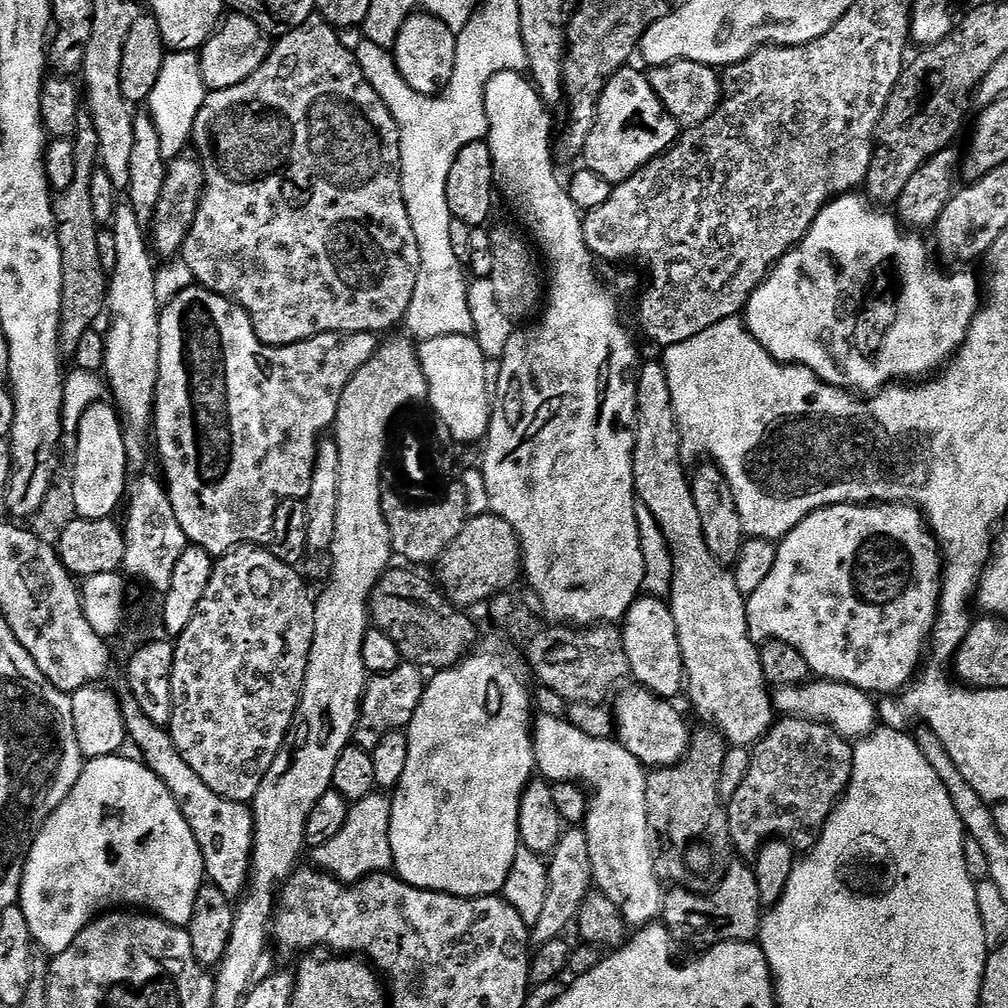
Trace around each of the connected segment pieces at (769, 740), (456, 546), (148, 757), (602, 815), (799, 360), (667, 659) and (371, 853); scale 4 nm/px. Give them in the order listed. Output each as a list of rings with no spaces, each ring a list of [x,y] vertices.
[[[784,716],[777,719],[772,725],[772,729],[762,737],[758,743],[751,749],[752,761],[750,762],[750,770],[746,773],[746,778],[742,781],[742,786],[738,786],[731,793],[732,797],[727,797],[726,807],[728,810],[728,821],[730,822],[730,838],[732,839],[732,847],[735,855],[740,858],[755,857],[760,851],[760,847],[767,840],[784,840],[787,844],[792,845],[797,850],[810,850],[816,845],[816,840],[822,834],[824,823],[830,818],[830,814],[835,810],[837,804],[840,803],[844,791],[848,788],[848,783],[852,777],[852,750],[853,745],[848,737],[843,736],[841,732],[836,732],[831,726],[821,724],[814,720],[800,720],[796,716]]]
[[[485,514],[473,515],[462,526],[462,534],[454,538],[452,545],[444,551],[438,561],[440,568],[439,587],[443,595],[455,607],[472,610],[475,604],[491,601],[507,593],[522,576],[522,557],[520,554],[520,537],[513,532],[510,522],[501,516]]]
[[[131,694],[123,697],[122,707],[124,724],[128,728],[131,743],[136,743],[137,750],[141,752],[139,755],[142,757],[142,763],[162,781],[166,790],[170,790],[174,802],[178,802],[178,810],[182,810],[182,818],[186,818],[186,822],[190,822],[190,830],[194,830],[194,838],[202,850],[207,879],[214,886],[218,886],[222,894],[233,898],[239,897],[250,880],[251,807],[248,804],[236,804],[214,794],[214,790],[210,790],[210,786],[206,786],[202,778],[198,778],[198,774],[194,774],[194,770],[186,766],[167,731],[150,722],[146,714],[142,714],[142,706],[138,706]]]
[[[537,715],[532,740],[536,767],[543,779],[579,784],[590,793],[588,815],[582,821],[582,829],[589,840],[595,887],[618,906],[625,925],[643,926],[659,921],[666,892],[660,889],[662,881],[656,876],[650,850],[645,765],[615,739],[589,738],[567,719]]]
[[[845,194],[837,196],[821,210],[818,218],[814,218],[807,234],[778,261],[776,267],[760,283],[758,290],[754,290],[754,294],[748,299],[748,306],[742,313],[742,319],[748,333],[779,364],[800,364],[804,368],[809,368],[818,379],[853,394],[875,394],[881,388],[889,387],[893,382],[916,382],[921,378],[928,378],[939,373],[964,345],[966,334],[970,330],[977,312],[982,307],[982,284],[976,281],[976,276],[972,272],[944,273],[932,261],[932,256],[928,253],[927,242],[916,235],[920,234],[912,230],[905,230],[901,221],[891,211],[881,210],[868,199],[867,195]]]
[[[643,595],[637,597],[625,616],[622,626],[623,645],[631,664],[630,674],[641,687],[667,700],[681,695],[686,682],[684,659],[678,644],[677,626],[671,605],[661,597]]]
[[[383,791],[371,792],[366,798],[355,801],[348,809],[346,826],[326,846],[311,849],[311,863],[319,871],[332,876],[345,886],[359,884],[369,876],[384,874],[393,867],[390,850],[390,814],[392,801]]]

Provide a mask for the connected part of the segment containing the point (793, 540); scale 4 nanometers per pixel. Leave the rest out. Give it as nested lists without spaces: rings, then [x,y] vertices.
[[[869,502],[867,504],[831,504],[825,508],[814,510],[790,534],[779,541],[774,570],[766,574],[762,586],[754,590],[746,598],[746,626],[750,630],[750,638],[757,646],[767,640],[781,640],[783,644],[794,646],[806,658],[809,669],[817,677],[825,680],[837,680],[855,688],[861,688],[869,694],[876,692],[896,692],[907,689],[913,683],[914,677],[922,667],[922,661],[929,647],[932,631],[936,625],[936,615],[940,613],[940,586],[942,583],[942,553],[936,537],[924,513],[910,504],[882,504]]]

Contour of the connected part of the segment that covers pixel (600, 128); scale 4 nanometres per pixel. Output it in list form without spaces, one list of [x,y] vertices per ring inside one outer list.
[[[633,66],[619,68],[606,82],[598,102],[598,118],[582,153],[583,167],[602,174],[613,186],[626,182],[644,164],[662,155],[682,135],[680,123],[662,106],[650,86],[647,75]]]

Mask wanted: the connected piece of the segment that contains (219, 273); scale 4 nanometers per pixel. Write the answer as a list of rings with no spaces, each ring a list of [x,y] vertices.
[[[322,19],[307,20],[305,24],[290,30],[271,45],[266,62],[262,62],[260,69],[254,74],[250,74],[250,78],[246,78],[246,82],[242,82],[238,86],[209,91],[202,102],[202,110],[198,110],[198,118],[194,118],[191,143],[194,148],[196,144],[197,150],[200,151],[198,159],[204,165],[204,196],[200,200],[198,214],[194,218],[194,226],[190,226],[190,234],[184,243],[182,259],[186,262],[186,266],[190,266],[193,281],[199,287],[208,288],[214,294],[225,296],[228,300],[233,300],[239,308],[247,310],[248,315],[252,317],[254,334],[270,348],[290,346],[327,332],[375,332],[377,334],[388,332],[395,324],[397,327],[403,321],[406,310],[410,310],[410,298],[414,298],[414,286],[418,286],[418,274],[420,273],[418,238],[414,238],[414,226],[410,226],[410,214],[406,210],[406,202],[402,194],[402,182],[400,181],[400,131],[386,106],[386,102],[382,102],[382,98],[374,90],[374,86],[370,86],[366,74],[362,74],[362,70],[356,61],[355,51],[351,47],[347,48],[340,41],[340,36],[341,33],[337,29]]]

